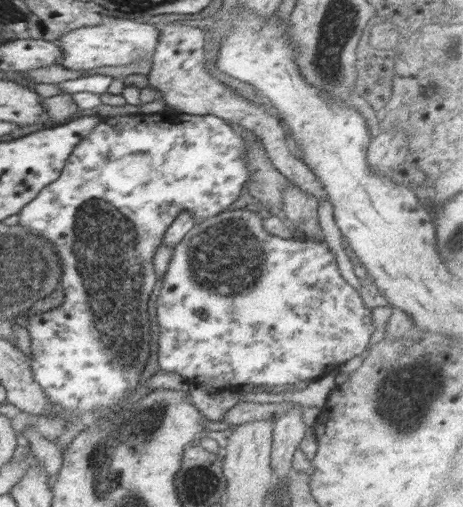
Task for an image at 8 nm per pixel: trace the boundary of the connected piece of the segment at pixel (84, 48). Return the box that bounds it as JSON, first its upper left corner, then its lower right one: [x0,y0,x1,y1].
[56,17,161,71]

